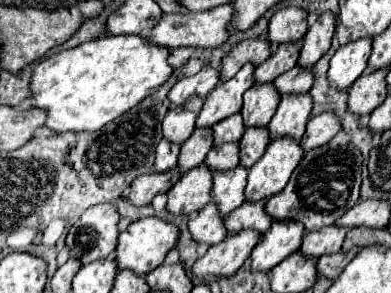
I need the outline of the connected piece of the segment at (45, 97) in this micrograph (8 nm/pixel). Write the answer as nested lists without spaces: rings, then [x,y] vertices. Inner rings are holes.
[[[122,34],[122,36],[100,36],[94,40],[88,40],[72,50],[62,50],[42,62],[36,64],[32,74],[32,98],[36,108],[46,108],[48,118],[46,126],[50,126],[56,134],[62,132],[80,132],[80,130],[100,130],[108,122],[116,120],[130,108],[134,108],[138,102],[148,98],[156,88],[160,88],[170,76],[172,66],[168,64],[170,48],[152,44],[146,36],[138,34]]]

